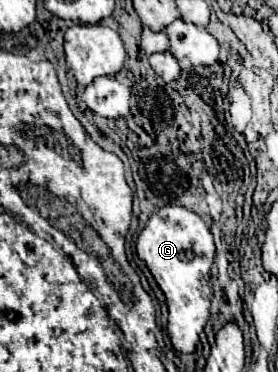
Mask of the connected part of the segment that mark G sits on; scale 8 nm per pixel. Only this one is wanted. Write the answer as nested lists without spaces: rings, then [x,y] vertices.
[[[164,206],[150,216],[136,240],[136,252],[146,262],[168,302],[168,336],[178,352],[192,354],[200,332],[210,318],[210,266],[214,262],[214,240],[208,224],[184,206]]]

